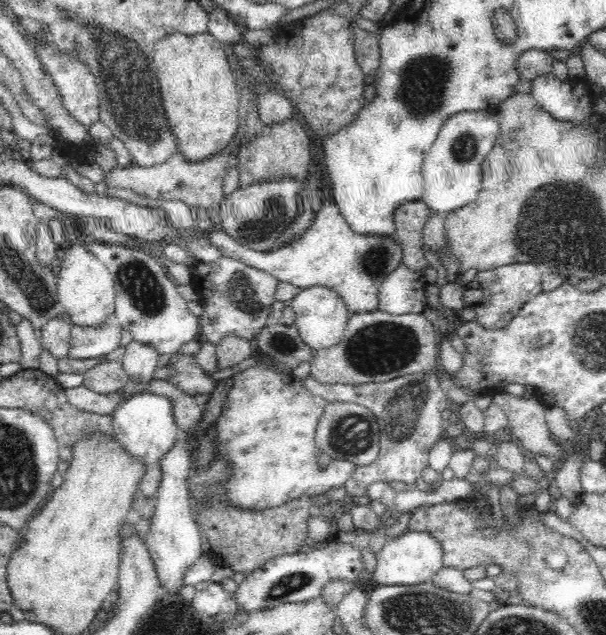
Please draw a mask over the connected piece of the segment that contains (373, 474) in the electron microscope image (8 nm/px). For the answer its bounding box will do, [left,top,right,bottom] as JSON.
[302,370,451,496]

